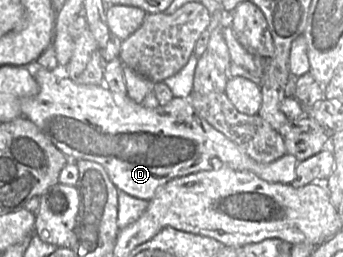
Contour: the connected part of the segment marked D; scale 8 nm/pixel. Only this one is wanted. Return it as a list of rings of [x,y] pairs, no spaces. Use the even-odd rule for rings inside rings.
[[[37,64],[37,70],[34,72],[34,79],[39,86],[39,92],[37,95],[24,98],[21,101],[21,112],[22,116],[31,120],[49,139],[50,141],[63,153],[69,160],[90,160],[102,165],[108,173],[108,176],[112,183],[116,186],[118,190],[127,193],[130,196],[136,197],[138,199],[150,201],[156,193],[156,190],[167,183],[168,181],[184,177],[190,174],[202,172],[202,171],[213,171],[218,170],[223,166],[228,166],[232,169],[238,171],[249,171],[257,175],[264,181],[269,183],[282,183],[282,184],[292,184],[295,178],[295,171],[298,165],[298,160],[296,157],[285,154],[283,157],[270,162],[270,163],[259,163],[254,159],[250,158],[246,153],[244,153],[233,141],[228,139],[225,135],[214,129],[206,120],[201,118],[195,108],[193,107],[190,99],[186,98],[176,98],[174,97],[167,105],[149,109],[143,106],[143,104],[138,104],[130,99],[128,96],[114,96],[110,90],[105,86],[96,85],[81,85],[74,83],[66,75],[57,73],[57,69],[53,71],[48,71],[47,69],[39,66]]]

